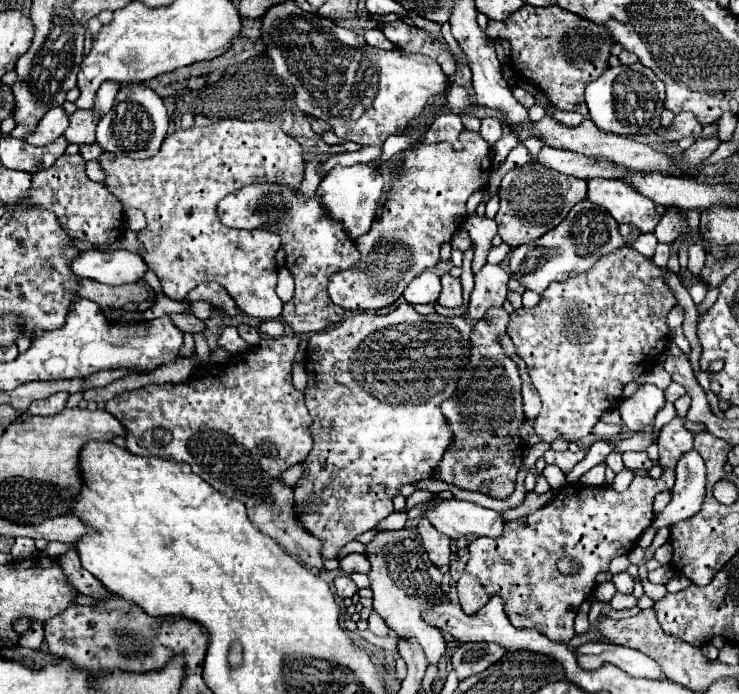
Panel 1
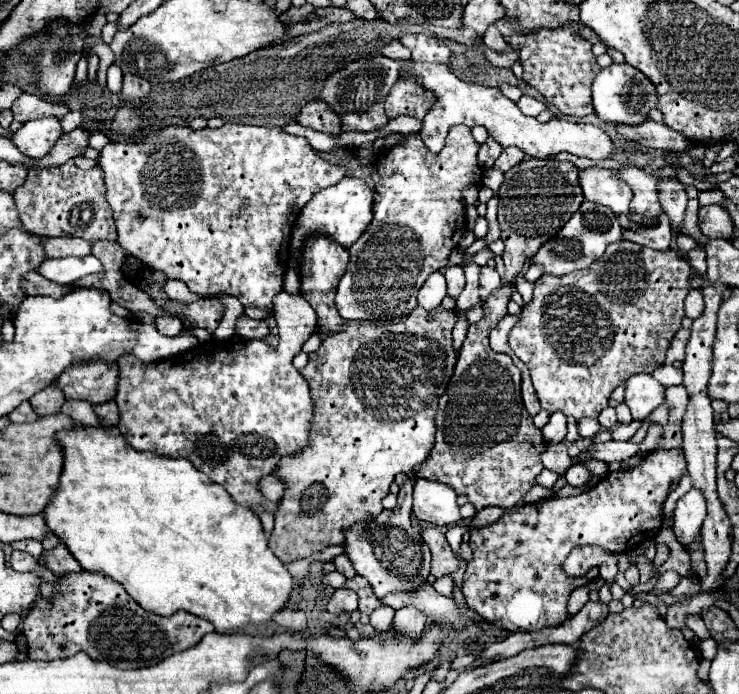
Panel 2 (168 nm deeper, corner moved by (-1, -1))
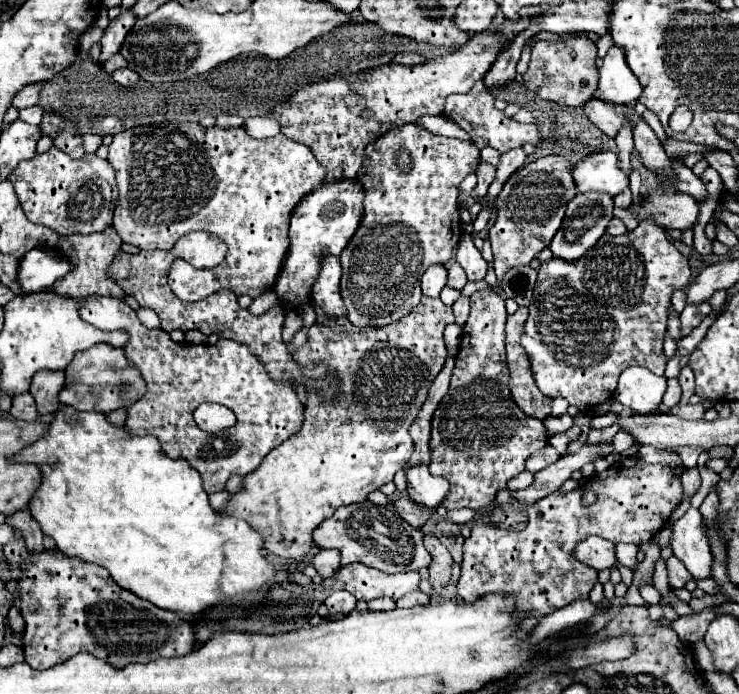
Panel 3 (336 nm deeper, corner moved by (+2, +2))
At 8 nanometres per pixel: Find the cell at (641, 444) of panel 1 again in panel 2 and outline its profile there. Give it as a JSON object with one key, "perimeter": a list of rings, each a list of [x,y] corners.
{"perimeter":[[[606,442],[598,448],[590,448],[590,450],[582,452],[578,458],[596,458],[596,460],[610,464],[610,462],[622,462],[622,460],[638,454],[638,450],[640,450],[640,444],[636,444],[636,442]]]}

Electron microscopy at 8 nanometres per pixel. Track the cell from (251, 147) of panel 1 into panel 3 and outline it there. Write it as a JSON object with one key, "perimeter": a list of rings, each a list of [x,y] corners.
{"perimeter":[[[169,121],[145,127],[133,127],[113,137],[109,145],[109,163],[115,167],[119,201],[113,215],[113,227],[123,243],[139,249],[171,251],[179,237],[203,229],[221,237],[229,251],[223,265],[213,269],[195,269],[183,259],[175,259],[169,271],[169,285],[181,301],[201,301],[219,289],[229,289],[237,297],[259,297],[275,285],[285,253],[289,249],[289,217],[295,205],[325,183],[325,169],[317,163],[307,145],[289,141],[283,133],[269,139],[253,139],[243,127],[201,127],[195,121]]]}

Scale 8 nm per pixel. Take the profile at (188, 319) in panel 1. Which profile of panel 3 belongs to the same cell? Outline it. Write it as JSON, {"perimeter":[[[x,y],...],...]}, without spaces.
{"perimeter":[[[139,307],[137,309],[137,317],[139,317],[139,321],[145,325],[145,327],[149,327],[149,329],[157,329],[161,323],[159,323],[159,317],[157,317],[157,313],[153,311],[153,309],[145,309],[145,307]]]}

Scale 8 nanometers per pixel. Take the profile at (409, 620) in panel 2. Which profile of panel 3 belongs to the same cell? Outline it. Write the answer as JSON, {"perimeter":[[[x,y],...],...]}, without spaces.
{"perimeter":[[[413,591],[413,593],[407,593],[405,597],[397,599],[397,607],[415,607],[415,605],[427,605],[431,601],[431,597],[427,593],[421,593],[421,591]]]}

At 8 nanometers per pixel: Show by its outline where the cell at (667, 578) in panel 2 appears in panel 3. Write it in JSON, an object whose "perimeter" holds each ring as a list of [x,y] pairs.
{"perimeter":[[[673,555],[667,559],[667,571],[669,571],[669,585],[671,585],[671,589],[685,587],[687,581],[693,579],[689,575],[689,571],[685,569],[685,565],[677,557],[673,557]]]}

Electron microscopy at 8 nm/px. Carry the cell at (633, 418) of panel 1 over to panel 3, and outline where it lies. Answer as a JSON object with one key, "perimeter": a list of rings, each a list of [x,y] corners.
{"perimeter":[[[627,367],[619,377],[615,399],[625,407],[633,407],[635,413],[653,413],[663,399],[665,387],[665,377],[657,377],[645,367]]]}

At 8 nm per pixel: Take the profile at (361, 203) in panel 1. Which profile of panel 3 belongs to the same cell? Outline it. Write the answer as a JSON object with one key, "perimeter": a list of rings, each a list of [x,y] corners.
{"perimeter":[[[343,179],[335,183],[323,183],[321,187],[313,189],[299,205],[293,209],[291,225],[289,225],[289,239],[291,247],[287,259],[281,267],[281,273],[273,285],[277,297],[293,307],[311,301],[311,287],[321,271],[321,261],[327,255],[339,257],[353,233],[357,231],[363,217],[363,185],[359,181]]]}

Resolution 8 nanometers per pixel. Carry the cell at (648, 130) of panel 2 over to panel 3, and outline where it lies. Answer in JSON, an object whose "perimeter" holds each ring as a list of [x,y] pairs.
{"perimeter":[[[597,97],[583,105],[583,113],[597,129],[601,129],[609,137],[615,137],[619,133],[619,127],[625,123],[625,115],[629,117],[631,127],[641,119],[641,115],[637,115],[633,107],[605,105],[605,101],[597,101]]]}

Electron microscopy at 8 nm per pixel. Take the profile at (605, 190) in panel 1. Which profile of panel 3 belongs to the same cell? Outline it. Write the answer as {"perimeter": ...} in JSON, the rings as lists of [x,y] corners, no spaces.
{"perimeter":[[[613,151],[589,153],[573,167],[573,181],[577,191],[605,191],[609,195],[621,193],[629,179],[617,167],[617,155]]]}

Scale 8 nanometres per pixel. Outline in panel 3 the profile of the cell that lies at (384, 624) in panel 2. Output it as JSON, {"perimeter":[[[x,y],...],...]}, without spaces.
{"perimeter":[[[381,597],[381,599],[373,599],[369,601],[369,609],[371,611],[391,611],[395,607],[395,601],[389,597]]]}

